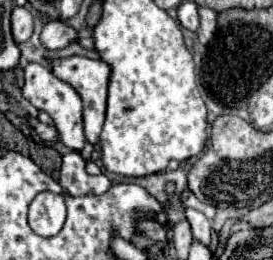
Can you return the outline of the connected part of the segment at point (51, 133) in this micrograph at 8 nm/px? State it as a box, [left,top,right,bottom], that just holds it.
[33,122,57,142]

